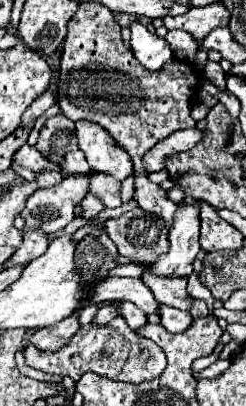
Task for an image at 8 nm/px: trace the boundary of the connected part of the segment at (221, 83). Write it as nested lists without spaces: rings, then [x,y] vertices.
[[[208,60],[206,66],[204,66],[204,74],[206,74],[206,80],[214,82],[218,88],[224,88],[226,86],[226,80],[224,80],[224,70],[220,68],[218,62],[212,62]]]

